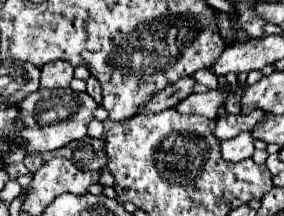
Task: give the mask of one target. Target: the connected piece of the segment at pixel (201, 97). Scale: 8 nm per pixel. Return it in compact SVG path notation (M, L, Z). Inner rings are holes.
M233 88L231 90L209 90L205 94L191 94L183 102L179 102L175 108L181 114L199 114L207 118L217 118L219 106L225 106L227 98L231 94L237 94Z

